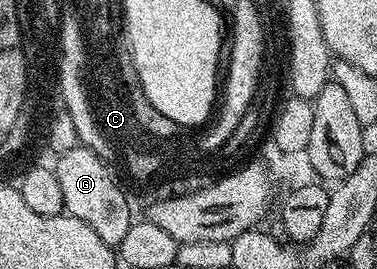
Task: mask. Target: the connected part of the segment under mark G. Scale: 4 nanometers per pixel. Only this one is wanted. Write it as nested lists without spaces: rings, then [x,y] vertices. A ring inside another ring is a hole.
[[[84,146],[68,147],[55,161],[55,177],[61,182],[61,198],[66,215],[77,218],[97,233],[101,242],[118,246],[129,231],[133,217],[126,205],[128,193],[111,177],[105,161],[93,150]]]

